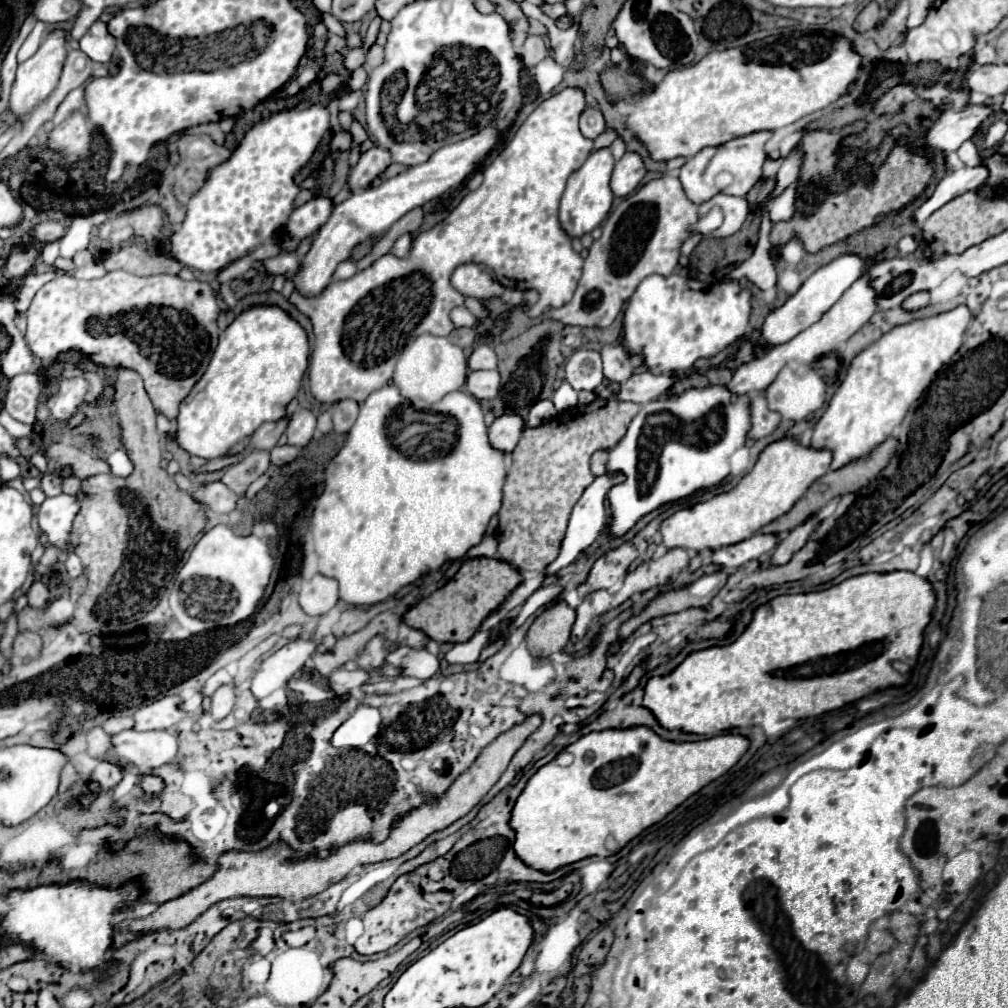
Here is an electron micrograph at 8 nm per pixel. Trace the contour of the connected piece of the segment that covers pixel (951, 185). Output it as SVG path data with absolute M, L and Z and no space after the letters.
M985 165L961 167L961 169L953 171L953 173L947 173L939 181L933 195L915 211L917 225L921 225L931 213L935 213L947 201L951 201L951 199L955 199L955 197L959 197L959 195L963 195L967 191L975 191L977 187L981 187L987 177L989 177L989 169Z

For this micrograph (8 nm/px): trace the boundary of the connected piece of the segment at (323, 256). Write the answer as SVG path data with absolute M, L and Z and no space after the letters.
M487 125L485 129L477 131L475 135L459 143L441 147L425 163L413 165L407 171L399 173L397 177L383 181L381 185L373 185L363 191L357 191L347 201L337 205L331 217L327 219L327 223L321 227L309 253L303 257L301 261L303 267L293 277L295 289L299 289L303 295L317 295L323 287L327 287L327 283L331 283L331 275L335 267L351 255L351 249L357 243L375 235L383 235L383 231L387 231L407 211L425 205L427 201L439 197L451 187L459 187L483 163L489 151L493 151L499 143L501 143L501 131L497 131L493 125Z

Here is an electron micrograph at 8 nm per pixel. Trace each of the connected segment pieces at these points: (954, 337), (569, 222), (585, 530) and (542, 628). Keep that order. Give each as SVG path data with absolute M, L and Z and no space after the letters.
M959 305L949 313L893 327L851 361L847 377L815 425L811 439L813 449L829 449L833 453L831 469L867 457L901 425L909 407L925 393L937 371L959 351L969 321L969 309Z
M603 147L603 149L591 151L587 161L577 171L573 171L573 175L569 177L567 189L563 193L561 207L559 207L559 219L561 219L563 229L571 237L581 237L585 233L591 233L607 217L611 203L613 203L613 193L609 189L613 167L615 167L615 159L613 159L611 151L607 147Z
M601 475L597 477L591 487L585 489L585 493L581 495L581 499L575 503L571 519L569 519L569 527L567 527L567 535L563 539L561 545L561 553L559 557L547 567L547 575L555 575L559 569L571 565L575 561L575 557L579 555L579 551L585 551L589 545L593 545L593 541L601 535L603 527L605 527L605 495L611 489L611 483L619 483L619 479L623 479L623 475Z
M557 601L551 607L547 607L527 631L525 645L529 653L535 659L541 659L561 651L569 641L573 621L575 611L565 601Z

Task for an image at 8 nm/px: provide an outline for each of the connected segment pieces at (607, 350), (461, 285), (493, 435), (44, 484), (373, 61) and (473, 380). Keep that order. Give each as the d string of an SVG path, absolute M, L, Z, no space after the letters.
M605 345L601 349L601 355L603 355L603 373L607 381L625 383L633 375L633 367L623 345Z
M475 263L459 265L451 277L451 285L465 297L475 297L475 299L501 297L505 291L505 287L499 281L495 281L481 265Z
M503 413L501 417L497 417L491 427L489 427L489 439L491 439L491 445L505 451L505 453L511 453L521 437L525 429L525 419L517 413Z
M47 473L47 475L43 477L43 481L41 481L41 489L45 491L47 497L59 495L59 493L61 493L61 477Z
M373 45L373 47L369 49L369 53L367 53L367 61L365 61L365 67L371 71L371 69L379 67L383 61L385 61L385 55L383 55L383 47L379 47L379 45Z
M497 369L493 371L471 371L467 375L467 391L479 401L489 401L499 393L501 375Z

